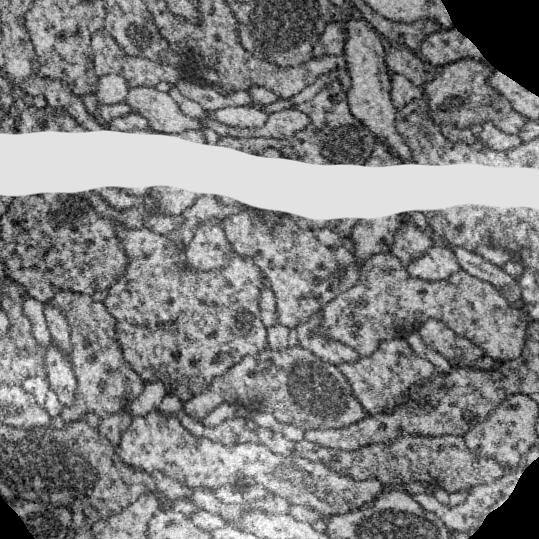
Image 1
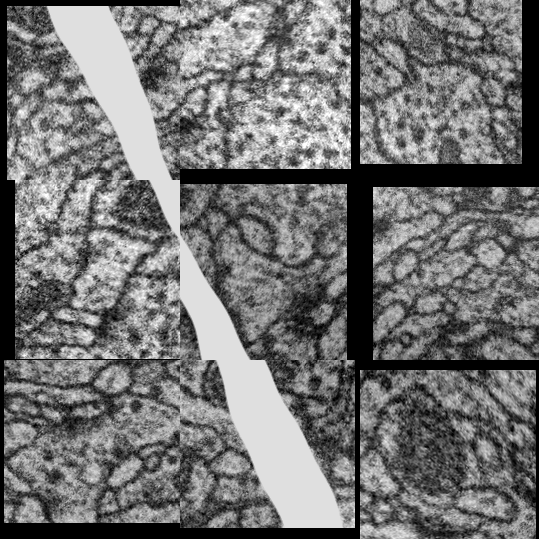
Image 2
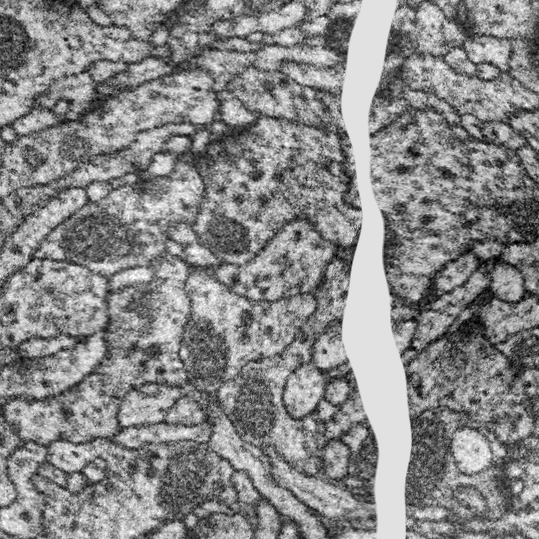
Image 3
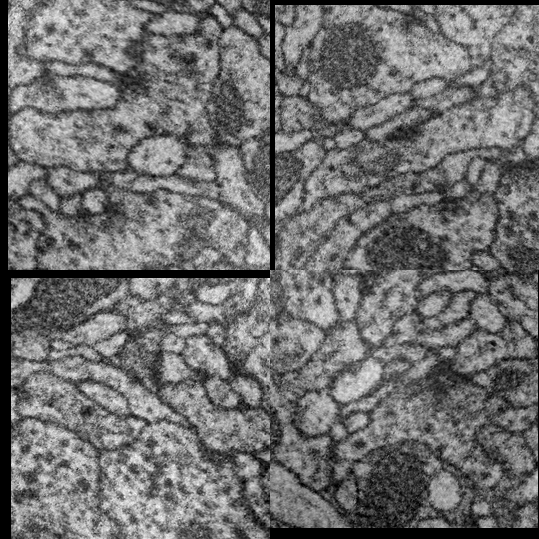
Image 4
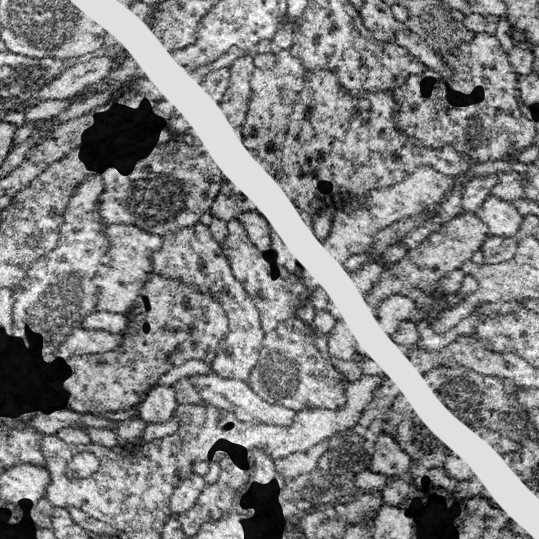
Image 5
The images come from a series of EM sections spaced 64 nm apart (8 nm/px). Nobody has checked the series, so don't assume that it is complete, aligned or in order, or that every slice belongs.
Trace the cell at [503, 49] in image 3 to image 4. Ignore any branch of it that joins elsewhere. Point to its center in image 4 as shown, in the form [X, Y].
[248, 387]

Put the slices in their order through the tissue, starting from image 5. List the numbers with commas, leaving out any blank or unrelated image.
5, 2, 1, 4, 3

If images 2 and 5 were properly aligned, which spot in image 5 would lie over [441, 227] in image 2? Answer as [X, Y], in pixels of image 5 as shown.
[437, 191]

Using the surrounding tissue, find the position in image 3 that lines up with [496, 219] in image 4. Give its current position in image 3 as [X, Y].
[200, 194]

